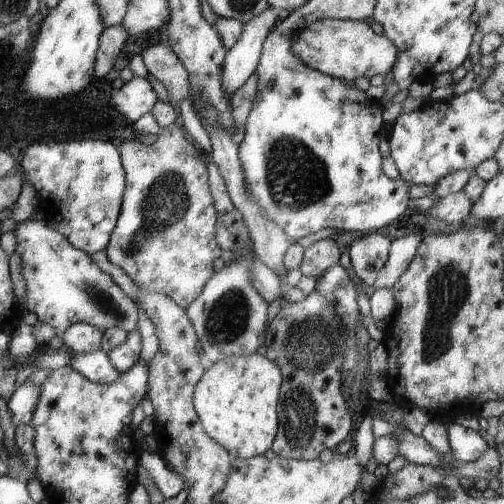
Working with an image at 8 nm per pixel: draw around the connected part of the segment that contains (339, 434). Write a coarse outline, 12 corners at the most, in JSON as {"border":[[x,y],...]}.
{"border":[[314,290],[270,322],[284,380],[272,452],[302,461],[352,432],[349,328]]}

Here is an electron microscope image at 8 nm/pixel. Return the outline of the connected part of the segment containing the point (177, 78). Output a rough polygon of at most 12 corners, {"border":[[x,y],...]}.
{"border":[[169,45],[141,56],[172,104],[190,99],[188,72]]}

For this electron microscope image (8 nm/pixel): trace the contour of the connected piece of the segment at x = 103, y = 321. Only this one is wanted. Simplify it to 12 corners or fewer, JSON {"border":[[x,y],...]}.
{"border":[[46,221],[16,224],[23,311],[137,330],[141,312]]}

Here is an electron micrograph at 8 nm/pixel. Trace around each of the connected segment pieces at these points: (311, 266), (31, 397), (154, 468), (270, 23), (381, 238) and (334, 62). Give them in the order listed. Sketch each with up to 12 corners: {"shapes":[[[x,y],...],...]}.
{"shapes":[[[336,239],[305,248],[300,272],[320,279],[339,264]],[[27,381],[7,402],[14,426],[31,423],[41,392]],[[142,451],[141,466],[166,499],[186,488],[158,453]],[[269,6],[243,24],[225,58],[230,97],[257,73],[280,10]],[[381,232],[346,246],[354,272],[368,286],[388,262],[391,241]],[[318,20],[295,35],[331,78],[384,77],[397,44],[364,20]]]}

